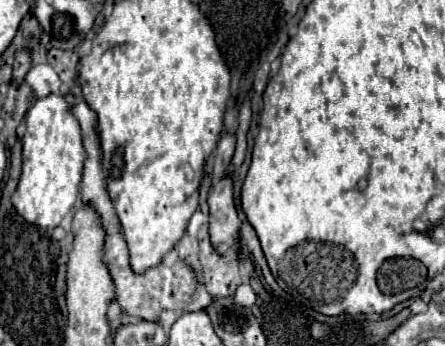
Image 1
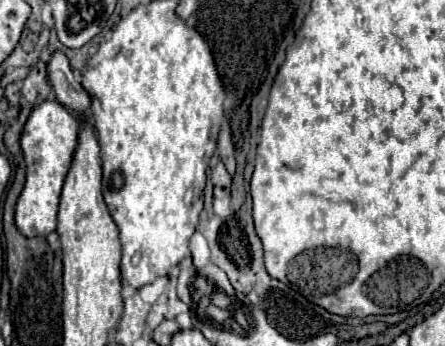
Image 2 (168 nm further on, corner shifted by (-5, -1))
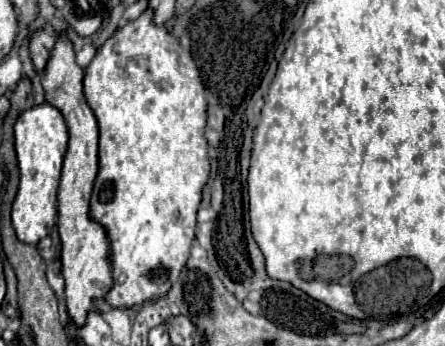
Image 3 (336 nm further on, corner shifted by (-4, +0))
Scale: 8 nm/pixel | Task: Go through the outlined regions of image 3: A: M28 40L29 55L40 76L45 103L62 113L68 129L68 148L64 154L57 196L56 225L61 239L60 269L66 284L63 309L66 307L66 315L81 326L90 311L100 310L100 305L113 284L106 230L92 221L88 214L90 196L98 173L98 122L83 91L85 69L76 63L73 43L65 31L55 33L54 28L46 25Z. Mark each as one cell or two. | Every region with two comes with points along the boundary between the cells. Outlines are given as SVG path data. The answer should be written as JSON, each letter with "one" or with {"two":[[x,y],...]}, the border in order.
{"A":{"two":[[57,33],[49,56],[39,74]]}}

